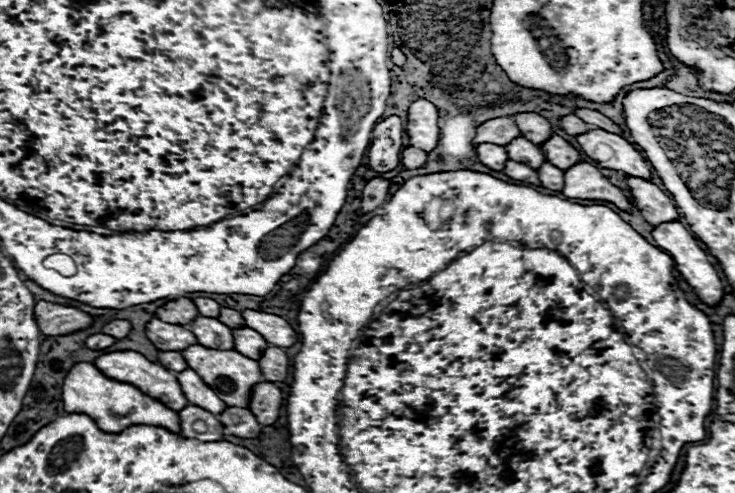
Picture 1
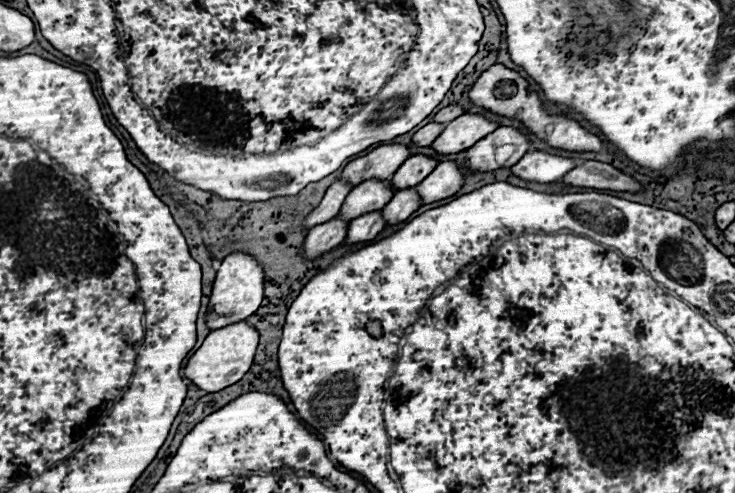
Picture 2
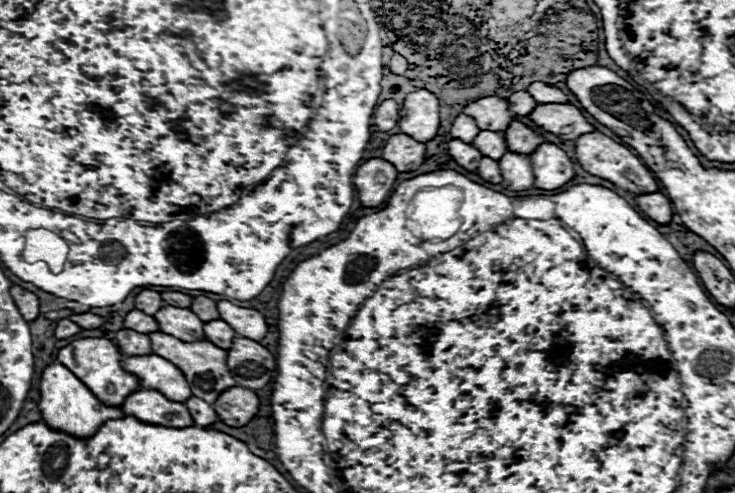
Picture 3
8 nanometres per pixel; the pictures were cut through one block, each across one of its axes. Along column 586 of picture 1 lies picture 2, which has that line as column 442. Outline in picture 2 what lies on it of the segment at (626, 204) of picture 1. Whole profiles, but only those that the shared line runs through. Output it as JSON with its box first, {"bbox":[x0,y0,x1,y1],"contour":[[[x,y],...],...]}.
{"bbox":[416,162,464,206],"contour":[[[454,162],[438,164],[416,186],[416,192],[420,194],[420,206],[454,196],[462,188],[462,182],[464,182],[464,172],[458,164],[454,164]]]}

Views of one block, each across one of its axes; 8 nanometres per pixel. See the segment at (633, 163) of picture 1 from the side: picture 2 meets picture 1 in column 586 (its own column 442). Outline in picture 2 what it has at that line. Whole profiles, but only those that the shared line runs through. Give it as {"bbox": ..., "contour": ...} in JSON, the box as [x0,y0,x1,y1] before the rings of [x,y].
{"bbox":[430,114,498,154],"contour":[[[464,114],[452,120],[444,132],[430,144],[430,148],[438,154],[458,154],[468,150],[472,144],[476,144],[480,138],[488,136],[492,130],[496,130],[498,124],[486,120],[480,114]]]}

